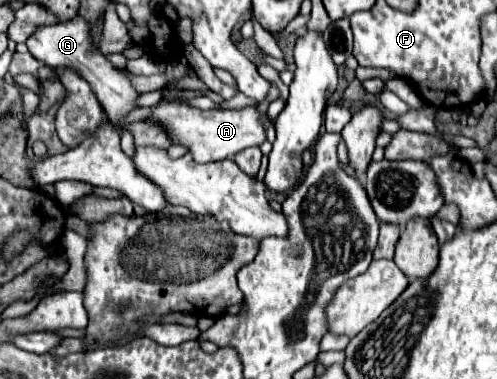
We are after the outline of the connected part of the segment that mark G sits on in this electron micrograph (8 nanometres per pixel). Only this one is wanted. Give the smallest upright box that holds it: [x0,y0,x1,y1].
[27,16,137,126]

